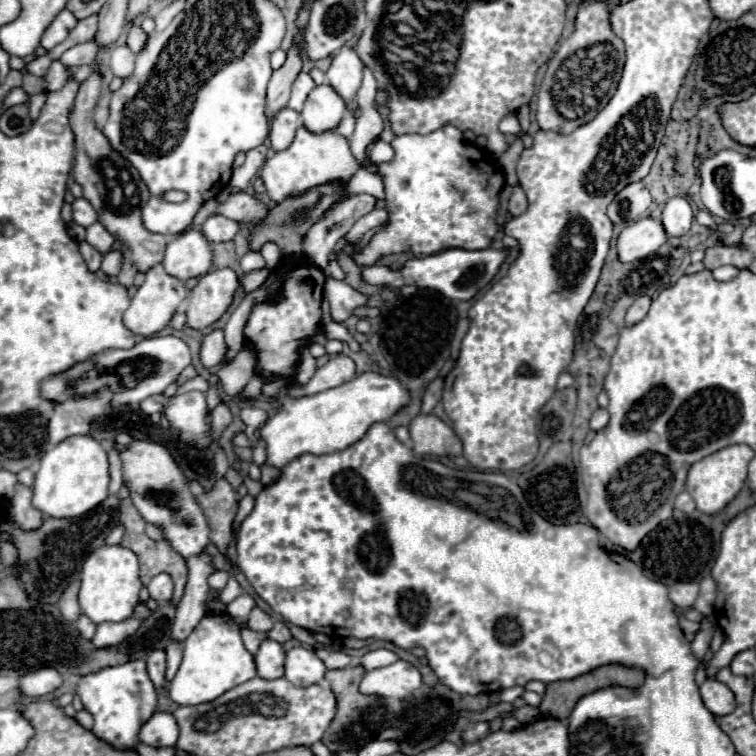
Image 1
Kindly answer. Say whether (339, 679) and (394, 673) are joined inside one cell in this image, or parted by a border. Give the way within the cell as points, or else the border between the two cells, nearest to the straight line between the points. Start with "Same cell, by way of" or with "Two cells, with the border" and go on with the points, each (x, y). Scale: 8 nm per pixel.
Two cells, with the border (366, 671), (365, 675), (363, 676), (363, 679), (361, 680), (361, 683), (359, 684), (359, 690), (361, 691), (361, 694), (370, 696), (371, 698)

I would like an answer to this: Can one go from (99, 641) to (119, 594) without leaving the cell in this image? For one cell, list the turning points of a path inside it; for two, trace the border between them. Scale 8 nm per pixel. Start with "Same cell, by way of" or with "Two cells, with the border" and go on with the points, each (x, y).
Two cells, with the border (97, 625), (107, 622), (122, 622), (123, 620), (127, 620), (127, 618), (130, 618), (131, 614), (133, 614), (135, 606), (139, 601)

